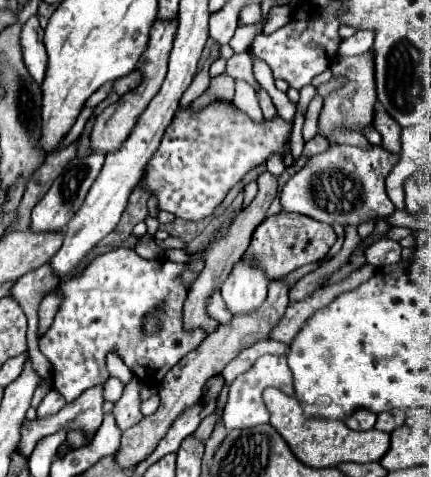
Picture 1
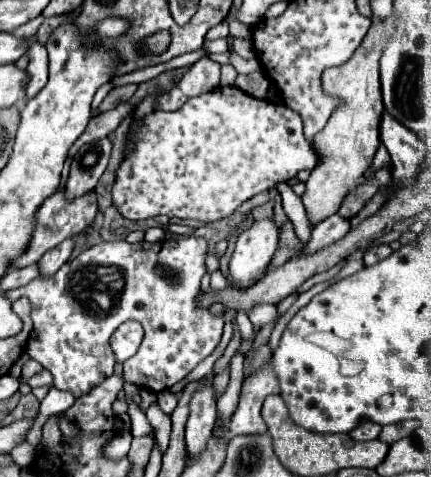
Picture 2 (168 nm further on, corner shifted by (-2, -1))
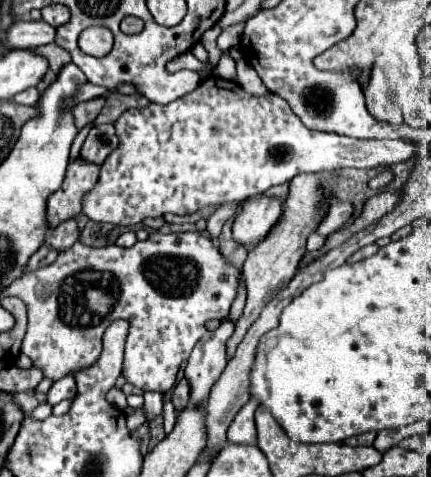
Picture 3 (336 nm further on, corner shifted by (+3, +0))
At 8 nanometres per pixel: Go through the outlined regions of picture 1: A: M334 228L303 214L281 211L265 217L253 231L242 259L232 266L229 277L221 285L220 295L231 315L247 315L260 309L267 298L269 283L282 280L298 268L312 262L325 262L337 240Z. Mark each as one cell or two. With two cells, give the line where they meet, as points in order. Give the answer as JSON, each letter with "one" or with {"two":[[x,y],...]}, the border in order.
{"A":{"two":[[241,260],[254,260],[269,282]]}}

